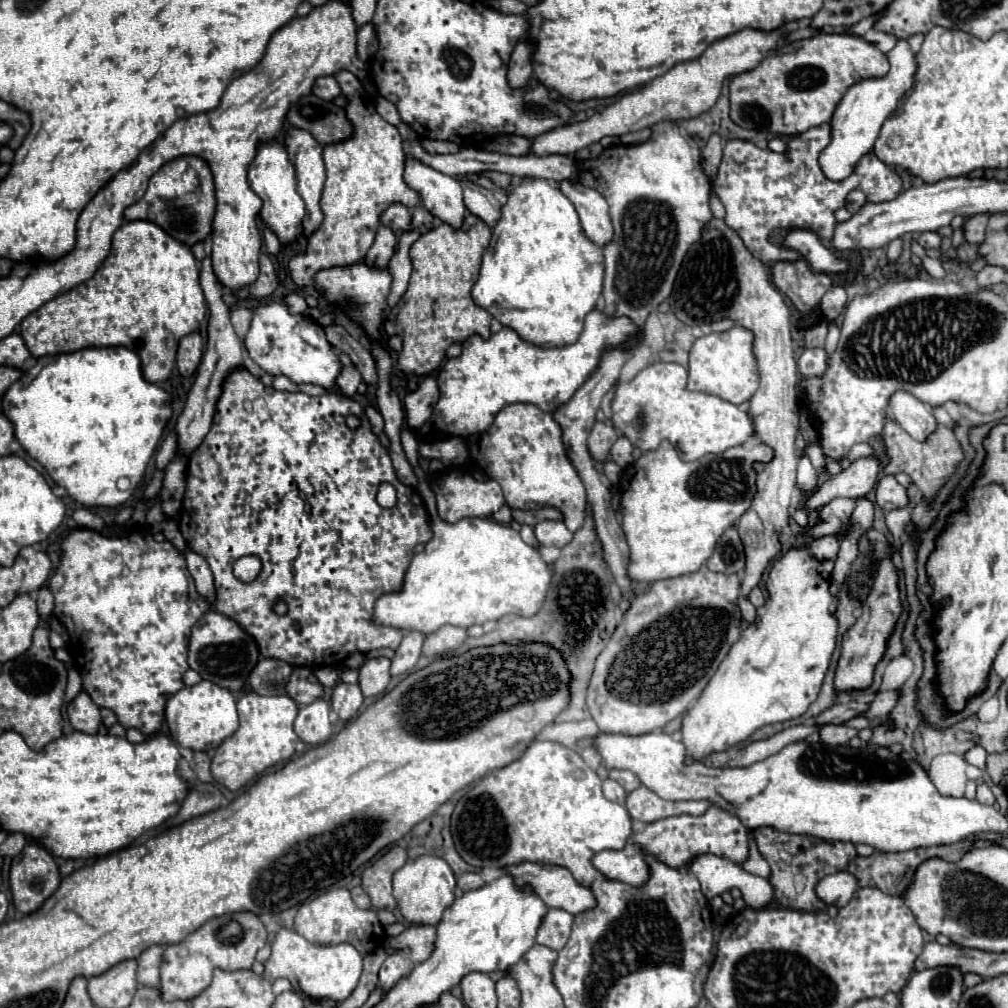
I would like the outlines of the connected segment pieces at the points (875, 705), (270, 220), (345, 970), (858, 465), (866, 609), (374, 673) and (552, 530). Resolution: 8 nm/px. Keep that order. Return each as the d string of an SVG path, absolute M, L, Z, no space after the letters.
M883 691L883 693L877 693L875 699L869 703L869 709L863 713L867 719L883 719L891 713L891 709L895 707L897 703L897 691Z
M275 139L259 143L257 155L255 155L253 163L249 165L247 181L249 181L251 189L261 197L261 201L263 201L261 217L277 233L281 245L293 243L301 235L301 221L305 215L305 203L303 203L301 195L297 193L297 175L295 175L293 163L289 161L287 149L281 143L277 143Z
M281 929L271 945L271 957L265 961L263 977L275 981L279 977L287 979L293 989L305 999L331 999L343 1003L355 989L359 975L363 971L363 961L357 949L349 943L339 945L313 945L293 929Z
M875 457L853 461L847 469L843 469L837 475L831 475L823 485L819 485L805 499L805 509L807 511L821 509L823 505L827 505L837 497L851 497L851 499L865 497L877 485L879 469L881 463Z
M885 559L877 567L873 587L863 603L863 609L861 609L861 617L855 621L855 625L843 637L843 651L841 651L841 659L837 663L837 671L835 671L835 689L837 691L865 689L871 685L873 669L885 653L887 639L893 633L893 625L895 625L899 613L901 613L901 603L899 603L895 565L891 559Z
M379 657L379 659L367 659L363 667L359 669L359 687L365 697L381 695L389 681L391 681L391 659Z
M541 521L535 525L535 537L543 547L565 547L573 539L573 533L563 521Z

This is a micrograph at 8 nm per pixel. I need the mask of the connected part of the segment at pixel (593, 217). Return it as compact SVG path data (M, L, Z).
M559 181L557 185L561 193L575 205L585 235L597 245L609 243L613 237L613 227L607 201L595 189L583 187L577 181Z

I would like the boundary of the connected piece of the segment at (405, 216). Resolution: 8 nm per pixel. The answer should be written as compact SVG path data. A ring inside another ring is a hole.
M393 203L381 213L381 225L391 227L393 231L407 231L411 225L411 213L405 205Z

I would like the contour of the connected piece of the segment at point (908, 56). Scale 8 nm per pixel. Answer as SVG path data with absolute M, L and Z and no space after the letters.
M897 41L895 49L887 53L891 69L881 79L863 79L847 89L843 99L839 101L833 119L831 119L831 143L821 151L819 165L827 179L831 181L843 181L847 179L853 169L857 167L859 159L873 151L873 145L879 137L881 125L885 119L895 111L897 101L903 97L903 93L913 85L913 73L917 71L915 55L911 53L907 41Z

